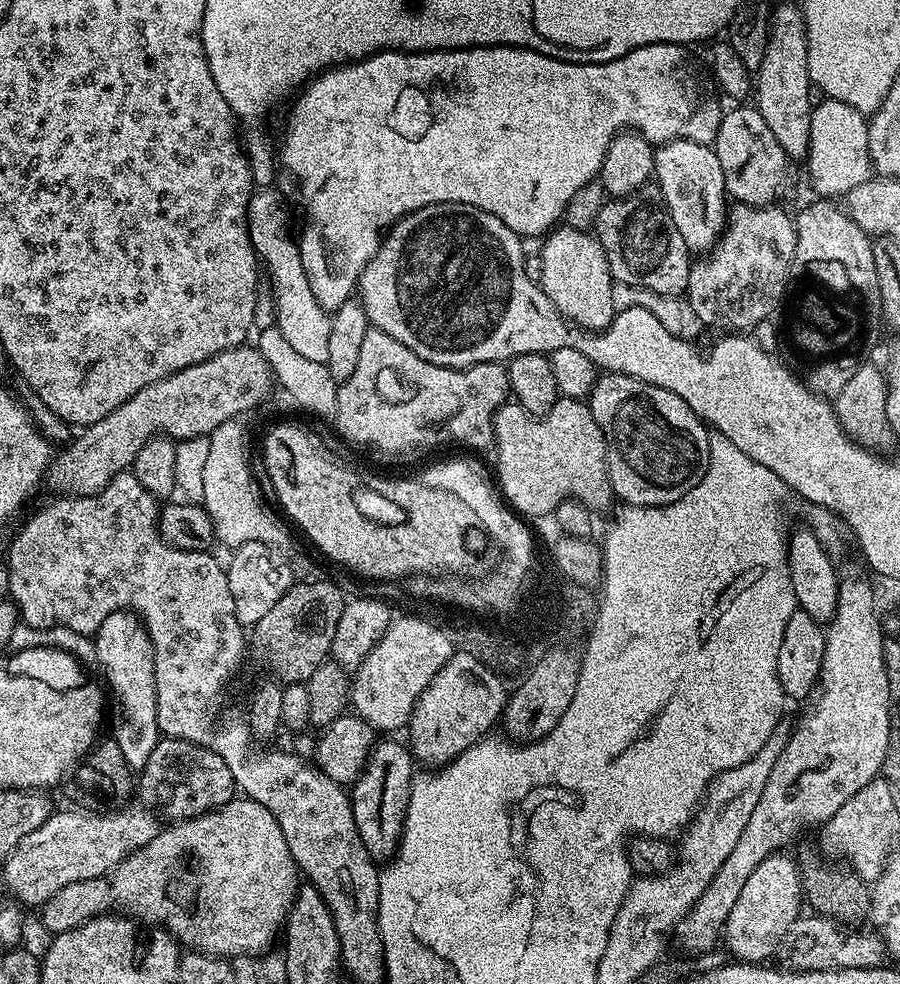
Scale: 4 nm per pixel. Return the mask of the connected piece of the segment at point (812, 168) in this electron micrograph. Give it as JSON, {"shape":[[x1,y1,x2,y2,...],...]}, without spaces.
{"shape":[[831,98,813,107,810,118,810,146,806,157,808,184,820,198,840,198,851,188,873,179,874,169,868,153,868,120,865,113]]}

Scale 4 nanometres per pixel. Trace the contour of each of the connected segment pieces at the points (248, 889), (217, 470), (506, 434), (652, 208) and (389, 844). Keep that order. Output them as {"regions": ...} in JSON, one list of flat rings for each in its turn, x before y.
{"regions":[[[234,798,213,812,167,826,165,832,164,829,157,831,156,837,145,848,131,852,108,875,74,882,56,892,41,905,43,926,55,934,73,929,95,916,127,914,152,926,167,926,185,949,203,952,206,956,256,958,269,951,275,945,272,943,276,936,278,940,281,935,296,889,302,883,290,846,286,846,286,838,282,835,282,826,278,826,274,814,258,802]],[[239,419,222,422,222,426,214,429,208,437,210,450,203,471,202,503,212,519,217,541,221,545,224,543,228,550,234,550,246,542,271,544,280,550,288,540,285,521,264,505,264,496,248,465,248,440,244,437,244,428,240,423]],[[561,396,544,416,532,416,520,404,506,402,496,411,494,438,496,439,494,476,498,481,499,491,503,499,521,517,555,513,563,500,579,500,589,510,613,507,614,497,608,477,608,448,604,444,604,435,598,422,594,422,594,414,583,399]],[[633,194,605,199,594,225,596,241,606,254,615,283,645,288,659,296,683,297,693,265,688,260,690,249,682,242,682,234,678,234,678,226,674,226,667,207,651,204,642,197]],[[384,738,381,744,380,741,373,743,360,777,350,788,356,829,373,858,388,858,395,853,404,829,404,819,414,783,414,757,409,745,404,742,399,744,392,739,396,738]]]}

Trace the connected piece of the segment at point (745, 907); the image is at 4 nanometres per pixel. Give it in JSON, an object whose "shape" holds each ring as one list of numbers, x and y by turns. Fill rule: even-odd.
{"shape":[[788,854,767,856,754,874,746,878,746,886,742,886,738,894,738,902,734,902,734,910,730,910,728,920,724,924,722,944,733,952,737,961,746,964,768,962,772,955,783,945,792,927,801,919,802,908,802,872]]}

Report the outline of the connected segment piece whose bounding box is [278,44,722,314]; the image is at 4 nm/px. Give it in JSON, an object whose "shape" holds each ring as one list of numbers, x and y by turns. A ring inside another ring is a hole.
{"shape":[[651,44,650,46,642,46,641,48,633,47,631,52,627,52,622,58,611,60,605,64,571,64,569,60,556,60,552,56,547,56,541,52,532,52,529,48,513,48,511,46,481,46,478,48,454,48,451,50,441,50,438,52,405,52,403,50,381,50,373,52,370,56,365,56,362,60,354,60,339,66,333,66,319,74,313,75,309,79,306,87,303,89,304,96,297,95,296,101,292,104,292,109,288,112,288,121,284,124,284,137,280,140,280,152,278,148,278,160,284,168,300,183,300,200,304,203,304,233,298,236,300,246,300,257,302,258,302,270,306,270,306,282,310,282,310,290,314,294,314,298,318,302,318,306,323,308,325,312,331,314,335,312,338,306,342,306,342,302,353,299,354,293,357,291,360,275,364,267,376,257,376,251,380,249,380,245,388,231,396,221,404,217,405,212,413,212,422,206,430,206,431,204,445,204,446,202,454,202,455,204,469,204,475,208,482,209,483,212,494,214,494,218,502,218,502,222,506,222,506,226,510,226,510,230,514,230,519,237,536,236,543,237,549,230,557,227,561,223,566,206,570,202,570,198,574,198,574,194,578,194,578,190,582,190,582,186,586,186,586,182,597,179,602,166,602,158,606,158,606,150,610,146,610,142,622,130,631,129,633,132,641,132,653,146,661,144,669,144,672,140,689,140,690,142,698,142,709,146,715,145,716,135,718,134,718,126,720,125,720,117,722,115,722,107,714,97,708,93,706,85,700,81,700,76,696,73,696,68,692,65,692,60,688,57,689,49,678,44]]}

